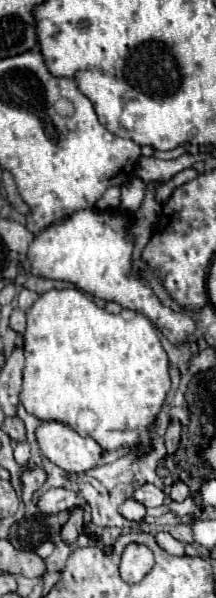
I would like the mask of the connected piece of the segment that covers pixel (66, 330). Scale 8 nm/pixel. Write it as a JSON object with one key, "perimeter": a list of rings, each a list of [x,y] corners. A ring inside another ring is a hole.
{"perimeter":[[[76,288],[44,292],[26,310],[26,322],[23,334],[26,366],[20,392],[20,402],[26,412],[40,420],[60,420],[78,434],[92,436],[104,452],[128,446],[134,448],[136,456],[148,454],[152,448],[140,446],[142,434],[138,428],[156,422],[171,388],[169,359],[152,322],[144,314],[126,308],[120,314],[110,314]]]}

